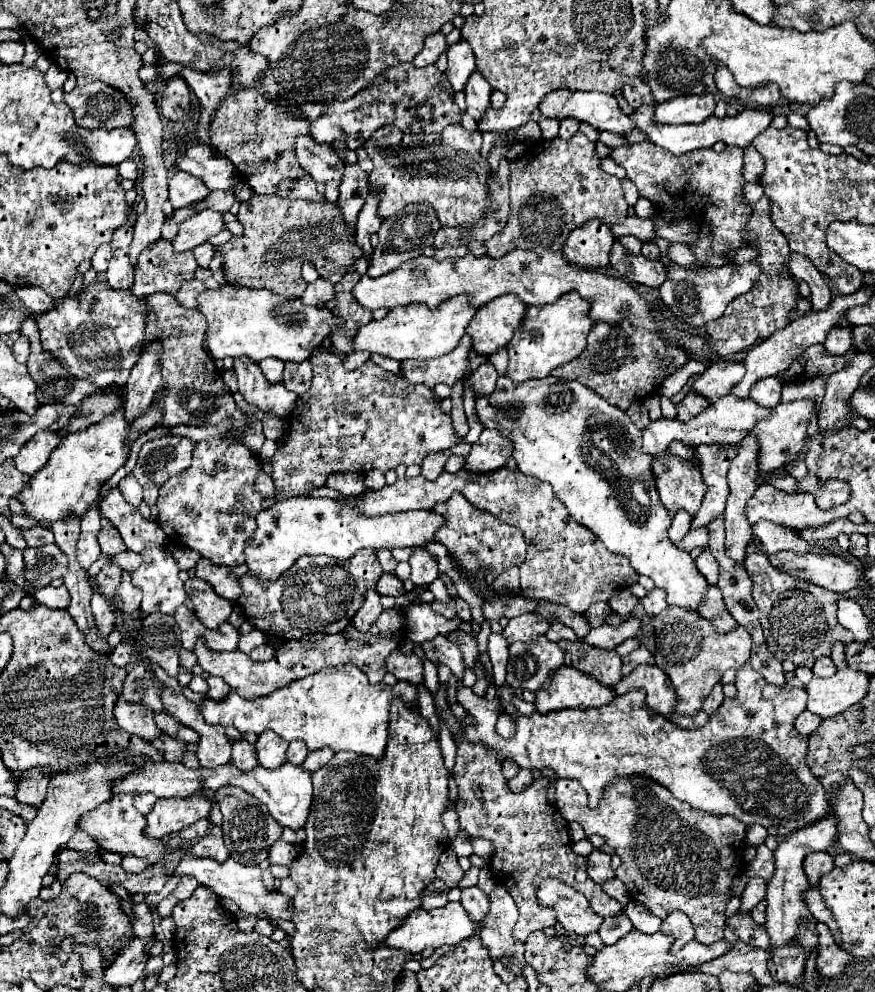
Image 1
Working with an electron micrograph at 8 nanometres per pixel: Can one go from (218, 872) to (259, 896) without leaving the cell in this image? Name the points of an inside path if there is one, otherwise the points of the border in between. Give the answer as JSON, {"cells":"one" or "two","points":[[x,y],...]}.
{"cells":"one","points":[[242,888]]}

